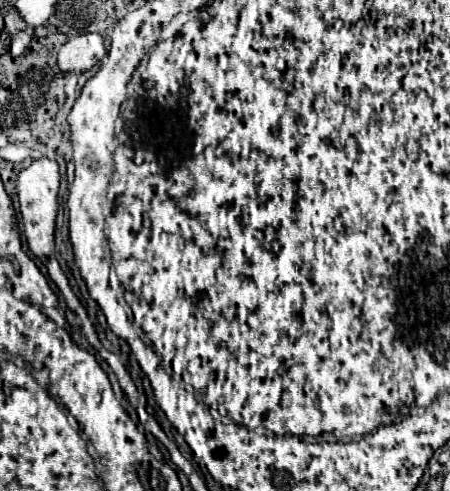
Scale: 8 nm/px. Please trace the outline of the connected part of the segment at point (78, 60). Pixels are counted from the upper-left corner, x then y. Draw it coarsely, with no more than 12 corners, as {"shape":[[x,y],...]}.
{"shape":[[98,33],[78,35],[58,53],[60,71],[90,71],[106,49]]}

